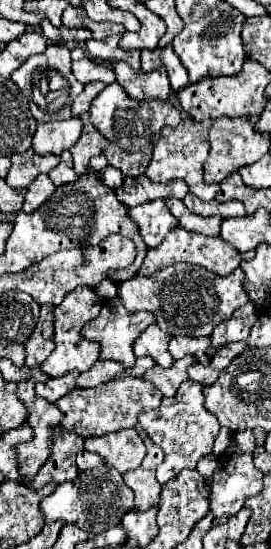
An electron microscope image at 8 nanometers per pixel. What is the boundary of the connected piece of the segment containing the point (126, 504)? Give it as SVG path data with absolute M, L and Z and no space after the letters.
M99 465L85 473L79 473L77 479L67 481L65 485L57 485L55 493L41 501L41 513L45 523L73 523L83 531L103 533L121 523L123 515L133 509L133 491L125 485L121 473L109 465Z

